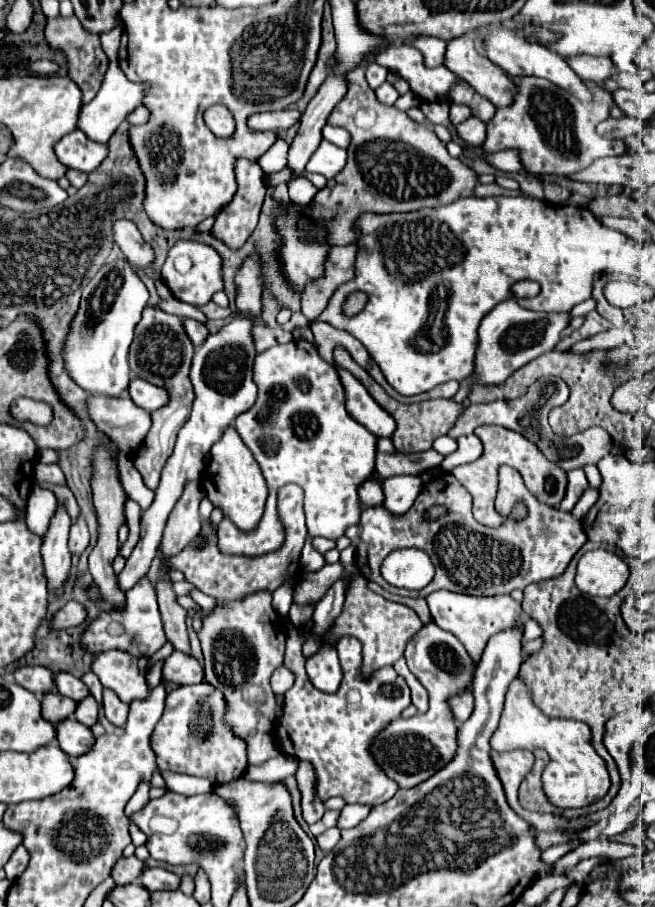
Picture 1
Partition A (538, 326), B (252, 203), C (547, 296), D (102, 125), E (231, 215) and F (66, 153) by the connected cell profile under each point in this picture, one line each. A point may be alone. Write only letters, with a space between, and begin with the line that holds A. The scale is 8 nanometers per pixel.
A
B E
C
D
F

